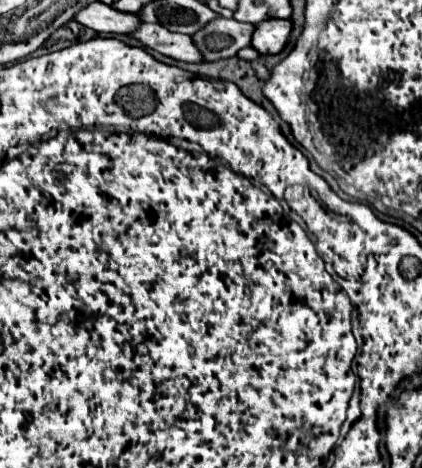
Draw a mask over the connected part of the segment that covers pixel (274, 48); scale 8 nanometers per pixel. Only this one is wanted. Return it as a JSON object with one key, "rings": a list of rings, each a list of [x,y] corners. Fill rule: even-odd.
{"rings":[[[277,18],[263,20],[255,26],[251,46],[259,54],[279,54],[287,46],[291,30],[293,30],[291,20],[277,20]]]}

